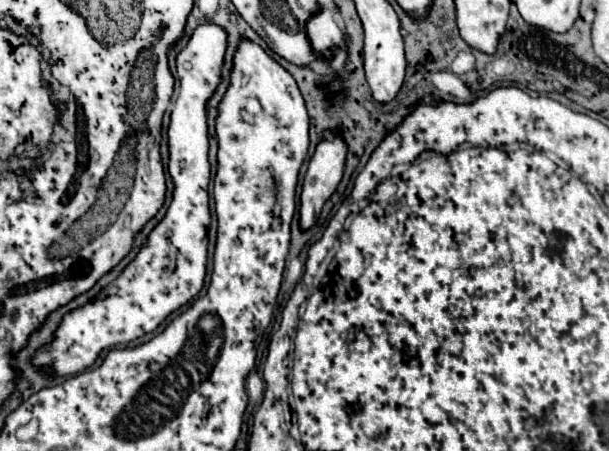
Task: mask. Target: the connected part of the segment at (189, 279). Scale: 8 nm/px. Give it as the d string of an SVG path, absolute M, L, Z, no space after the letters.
M205 23L195 29L187 47L177 55L177 71L179 71L183 89L179 89L179 95L175 99L171 125L167 131L169 133L169 173L175 183L173 203L167 209L165 219L151 231L147 245L139 251L139 255L131 261L131 265L127 265L125 271L111 285L107 285L95 301L65 315L63 323L59 325L55 333L55 341L37 351L37 355L33 357L33 363L37 367L43 367L47 373L55 371L57 375L71 375L71 373L79 373L91 367L103 349L109 349L121 343L131 343L155 331L173 311L181 309L203 289L205 273L207 273L207 229L211 225L209 195L207 195L211 171L209 171L209 161L207 161L209 139L207 139L207 109L205 107L207 107L207 101L213 97L217 85L221 83L225 51L227 51L227 31L219 25Z

